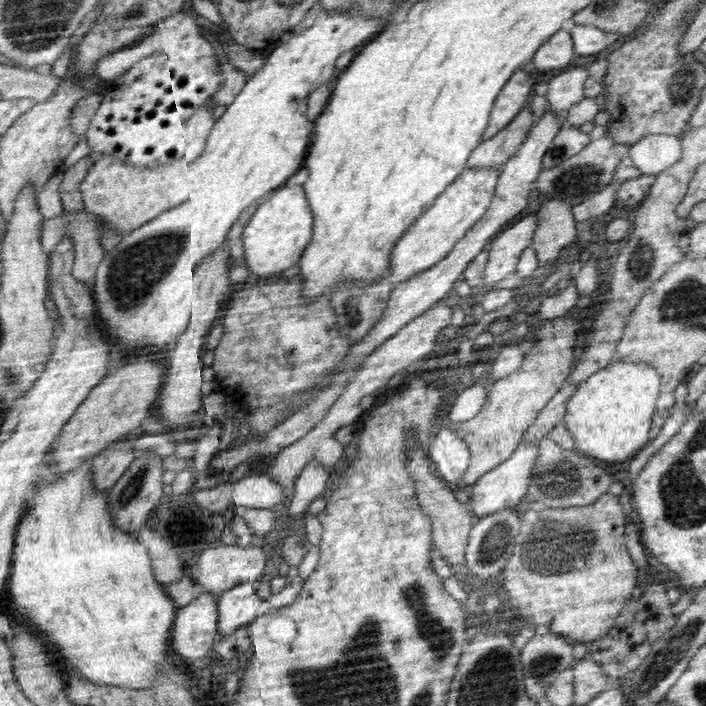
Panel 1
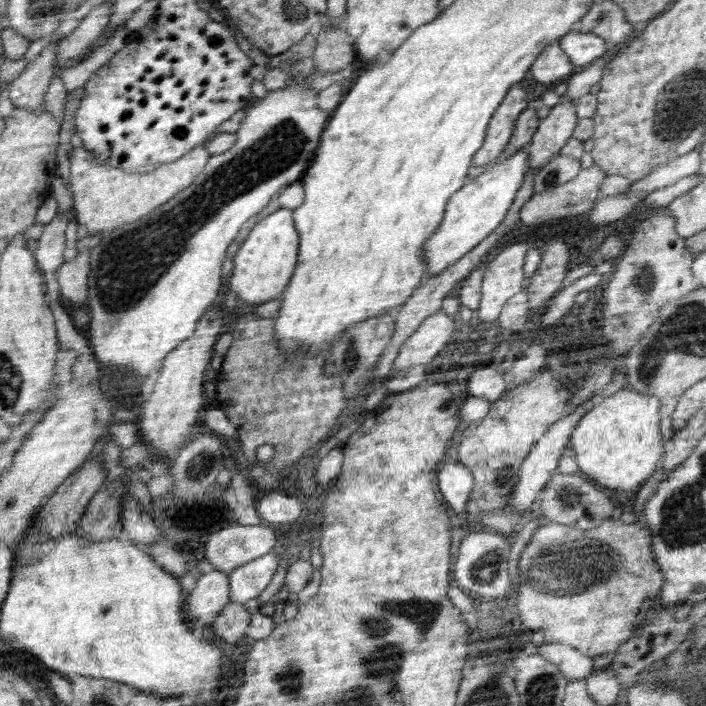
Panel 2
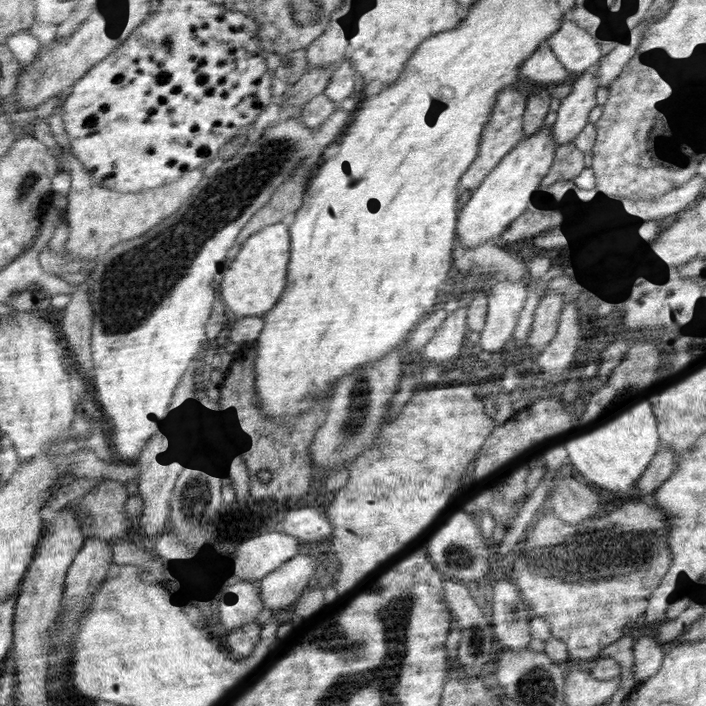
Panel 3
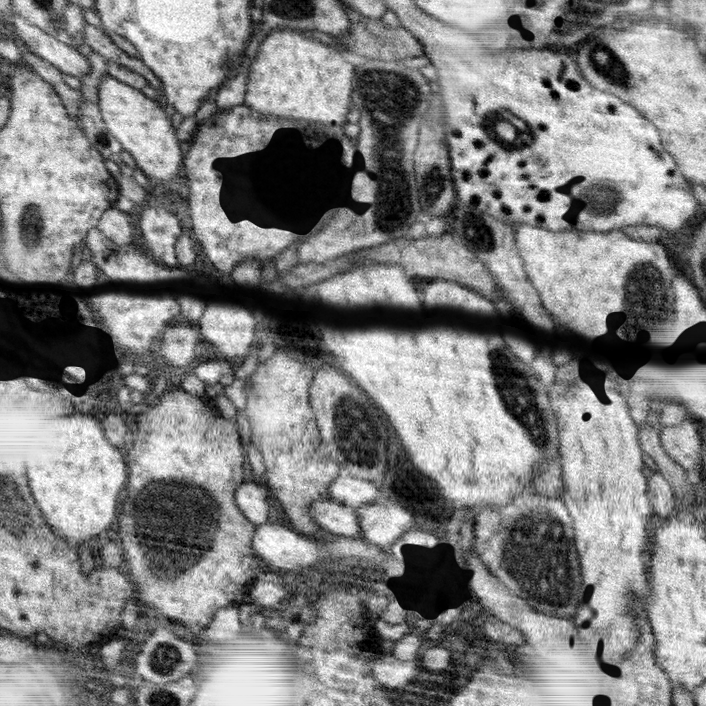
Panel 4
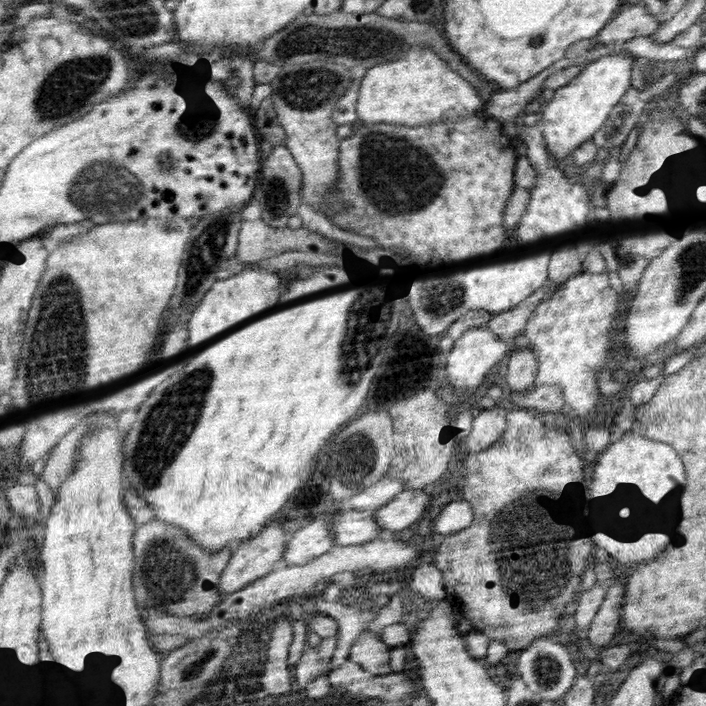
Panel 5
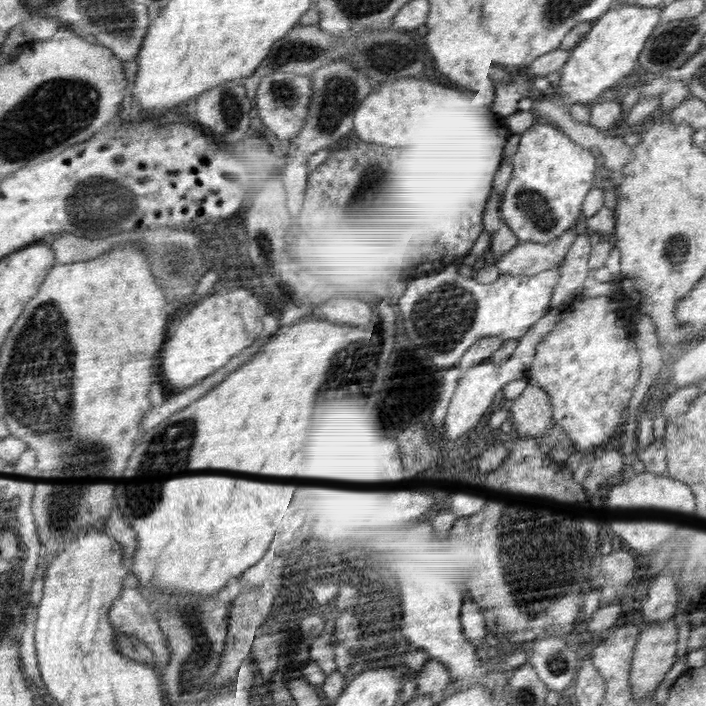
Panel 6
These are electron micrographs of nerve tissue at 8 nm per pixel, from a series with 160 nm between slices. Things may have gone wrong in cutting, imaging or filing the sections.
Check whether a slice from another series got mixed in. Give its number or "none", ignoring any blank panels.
none

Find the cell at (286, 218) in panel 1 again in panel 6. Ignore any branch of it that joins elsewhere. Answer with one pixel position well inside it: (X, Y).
(216, 329)

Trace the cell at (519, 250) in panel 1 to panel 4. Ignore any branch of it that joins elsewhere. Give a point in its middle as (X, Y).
(232, 330)

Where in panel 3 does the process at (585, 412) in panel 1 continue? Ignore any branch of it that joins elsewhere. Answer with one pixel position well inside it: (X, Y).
(614, 435)

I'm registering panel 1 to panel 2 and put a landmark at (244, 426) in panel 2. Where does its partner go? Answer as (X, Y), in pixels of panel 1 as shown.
(242, 410)

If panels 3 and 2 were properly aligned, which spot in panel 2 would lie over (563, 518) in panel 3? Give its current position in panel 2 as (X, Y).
(573, 533)

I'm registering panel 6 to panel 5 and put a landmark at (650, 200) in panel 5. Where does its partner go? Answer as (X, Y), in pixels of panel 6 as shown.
(647, 159)

